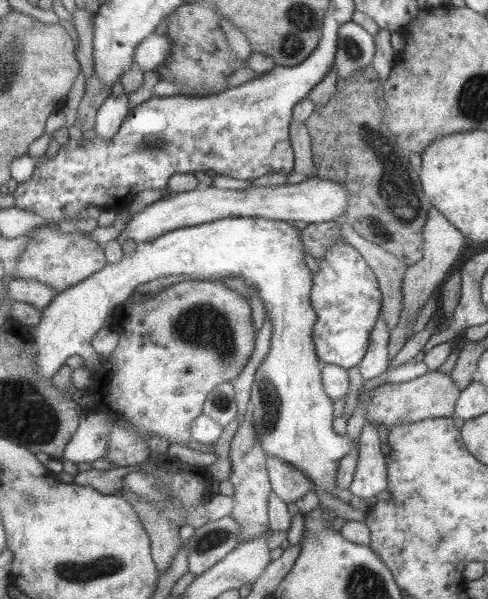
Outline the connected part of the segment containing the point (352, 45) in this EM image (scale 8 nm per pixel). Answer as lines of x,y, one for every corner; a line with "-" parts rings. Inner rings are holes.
352,21
343,24
338,34
334,62
339,78
347,78
371,64
376,51
374,36

